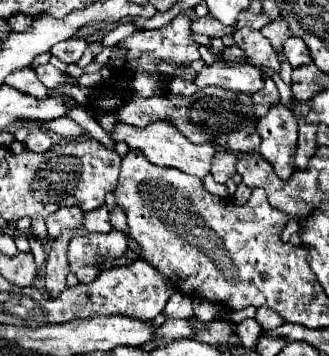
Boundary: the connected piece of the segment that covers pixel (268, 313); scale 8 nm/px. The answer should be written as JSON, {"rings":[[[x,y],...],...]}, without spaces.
{"rings":[[[260,307],[258,313],[256,313],[256,321],[262,325],[262,329],[274,329],[278,325],[282,325],[282,317],[278,317],[272,309],[266,309],[266,307]]]}

